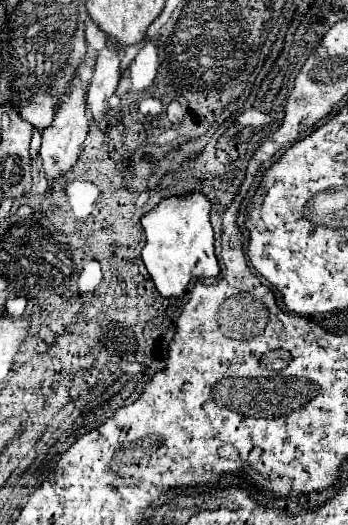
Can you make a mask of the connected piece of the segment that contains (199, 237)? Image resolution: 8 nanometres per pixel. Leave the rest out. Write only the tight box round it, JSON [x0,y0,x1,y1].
[142,193,220,297]

